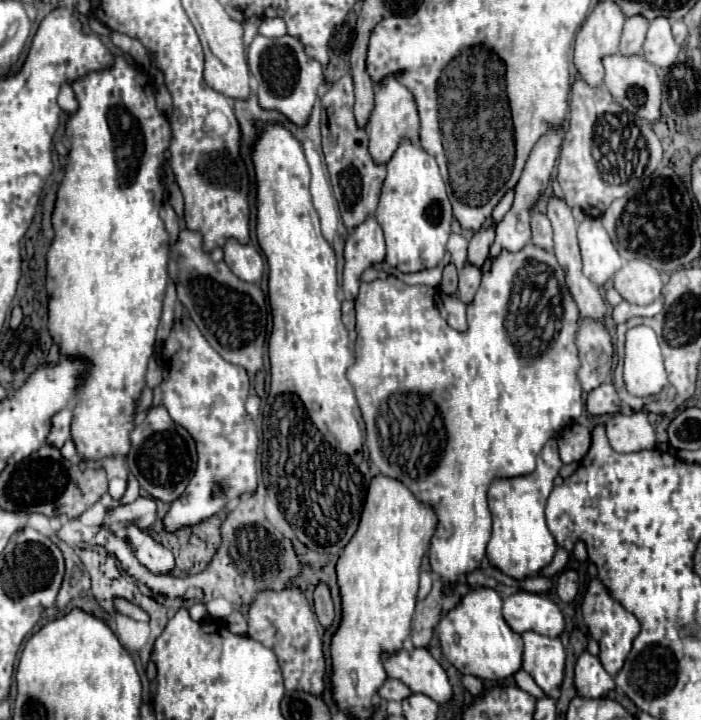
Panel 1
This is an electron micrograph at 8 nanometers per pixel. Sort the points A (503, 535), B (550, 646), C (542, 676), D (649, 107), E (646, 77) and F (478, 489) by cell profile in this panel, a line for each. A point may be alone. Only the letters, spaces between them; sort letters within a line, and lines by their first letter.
A
B C
D E
F

